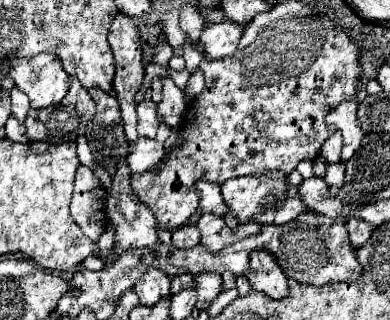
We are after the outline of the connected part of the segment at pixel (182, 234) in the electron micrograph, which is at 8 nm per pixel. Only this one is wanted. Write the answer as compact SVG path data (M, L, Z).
M186 224L184 228L176 228L174 232L174 240L182 240L184 242L184 248L192 248L200 242L200 232L196 230L194 224Z

